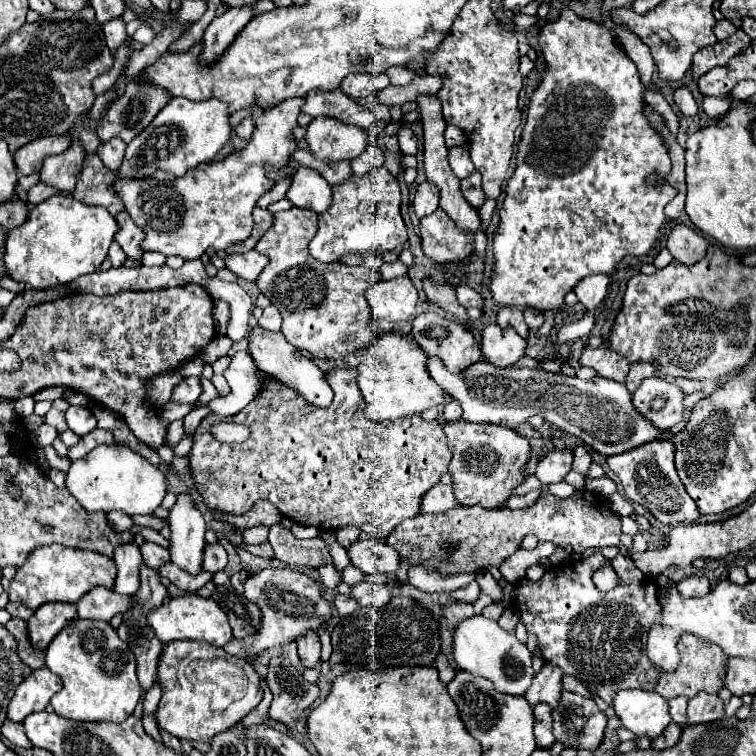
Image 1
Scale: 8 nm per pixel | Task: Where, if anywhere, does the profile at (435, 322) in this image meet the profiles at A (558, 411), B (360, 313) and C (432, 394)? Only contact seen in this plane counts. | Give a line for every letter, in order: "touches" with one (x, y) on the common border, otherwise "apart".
A: touches (448, 369)
B: apart
C: touches (417, 343)

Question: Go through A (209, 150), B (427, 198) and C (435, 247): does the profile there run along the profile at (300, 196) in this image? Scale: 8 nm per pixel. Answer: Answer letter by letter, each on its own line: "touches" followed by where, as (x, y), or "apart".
A: apart
B: apart
C: apart

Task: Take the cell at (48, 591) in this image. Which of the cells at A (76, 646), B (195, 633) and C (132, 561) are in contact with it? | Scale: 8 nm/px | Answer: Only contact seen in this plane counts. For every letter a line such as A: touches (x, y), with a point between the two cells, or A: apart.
A: apart
B: apart
C: touches (115, 570)

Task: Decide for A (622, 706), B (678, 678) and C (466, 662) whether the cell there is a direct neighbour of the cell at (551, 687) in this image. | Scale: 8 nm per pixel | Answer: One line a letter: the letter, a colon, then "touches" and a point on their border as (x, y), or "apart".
A: apart
B: touches (556, 665)
C: touches (529, 685)

